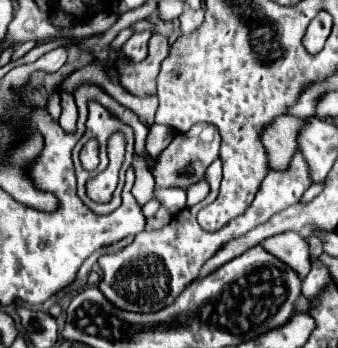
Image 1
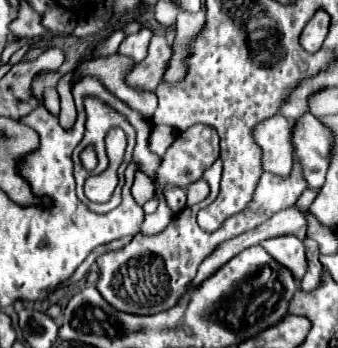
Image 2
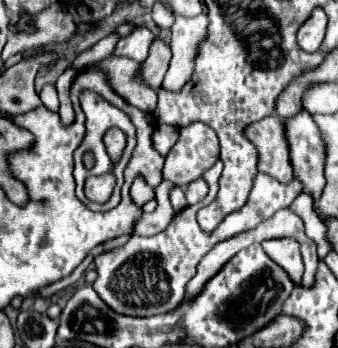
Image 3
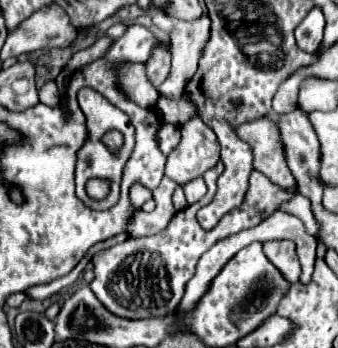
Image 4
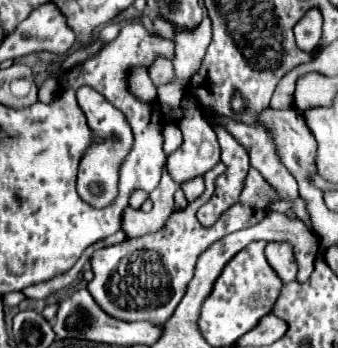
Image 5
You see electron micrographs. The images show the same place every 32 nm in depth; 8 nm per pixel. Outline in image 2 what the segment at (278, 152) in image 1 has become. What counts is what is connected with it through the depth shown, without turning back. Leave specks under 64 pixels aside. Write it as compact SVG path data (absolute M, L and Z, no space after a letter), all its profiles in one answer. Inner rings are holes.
M276 114L268 120L262 120L260 124L256 124L256 128L252 130L252 136L256 140L256 144L260 144L262 150L262 164L264 164L264 172L272 172L274 176L288 176L292 170L292 140L290 140L290 130L292 130L292 120Z

